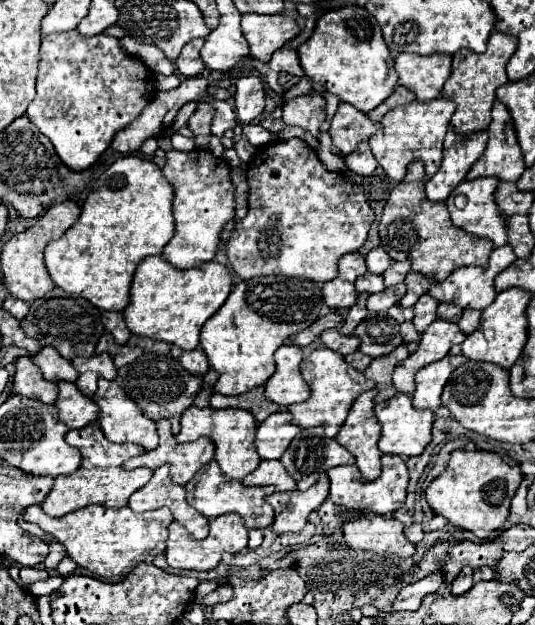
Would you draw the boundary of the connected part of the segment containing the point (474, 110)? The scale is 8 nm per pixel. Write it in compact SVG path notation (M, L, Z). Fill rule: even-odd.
M494 31L488 39L486 53L458 51L452 57L452 75L444 83L444 95L456 103L456 111L452 115L450 127L460 135L470 135L476 131L484 131L490 125L490 109L496 99L496 89L508 83L506 63L516 51L516 37Z

